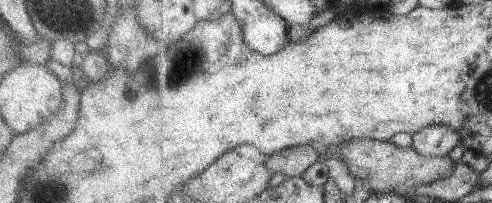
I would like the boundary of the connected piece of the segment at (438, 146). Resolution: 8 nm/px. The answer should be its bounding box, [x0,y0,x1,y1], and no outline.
[412,125,461,157]

